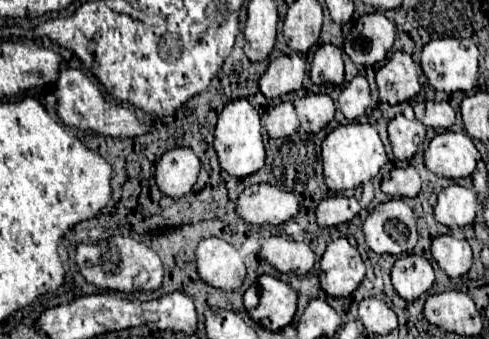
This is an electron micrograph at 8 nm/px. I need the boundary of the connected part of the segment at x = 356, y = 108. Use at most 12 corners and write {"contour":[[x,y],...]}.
{"contour":[[355,76],[337,104],[347,120],[361,118],[371,104],[365,76]]}

